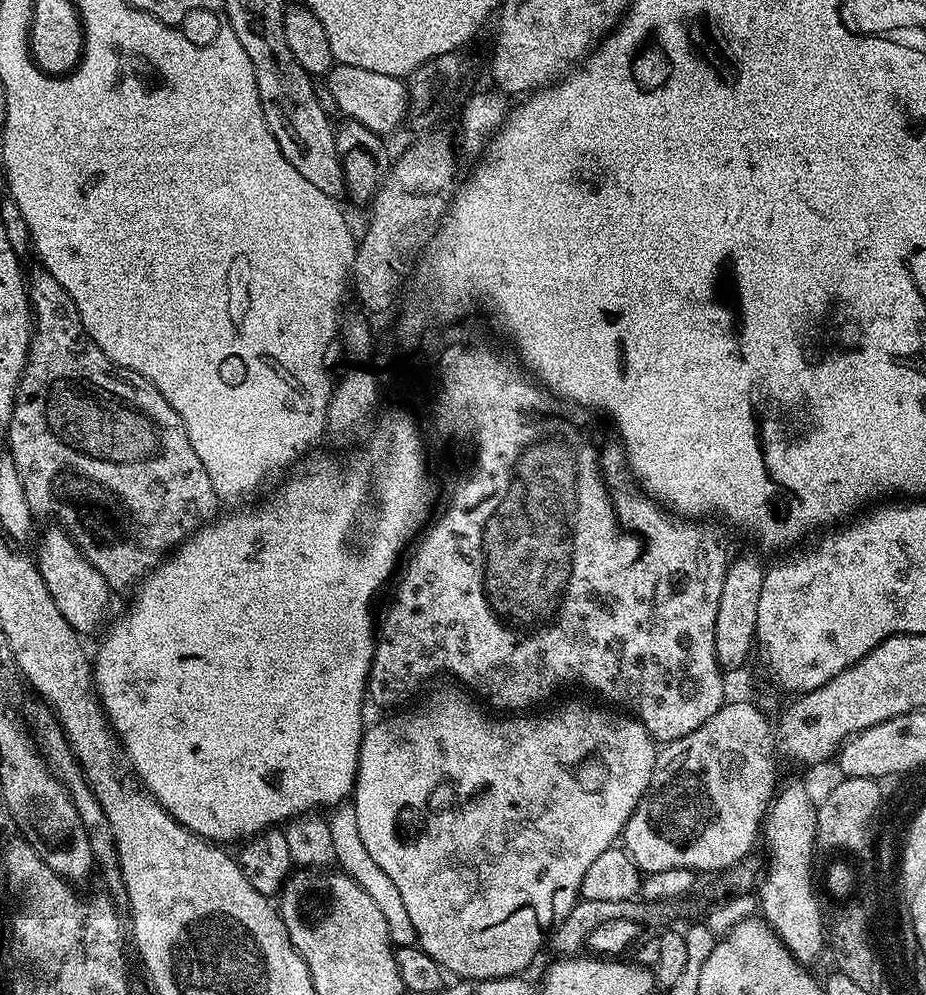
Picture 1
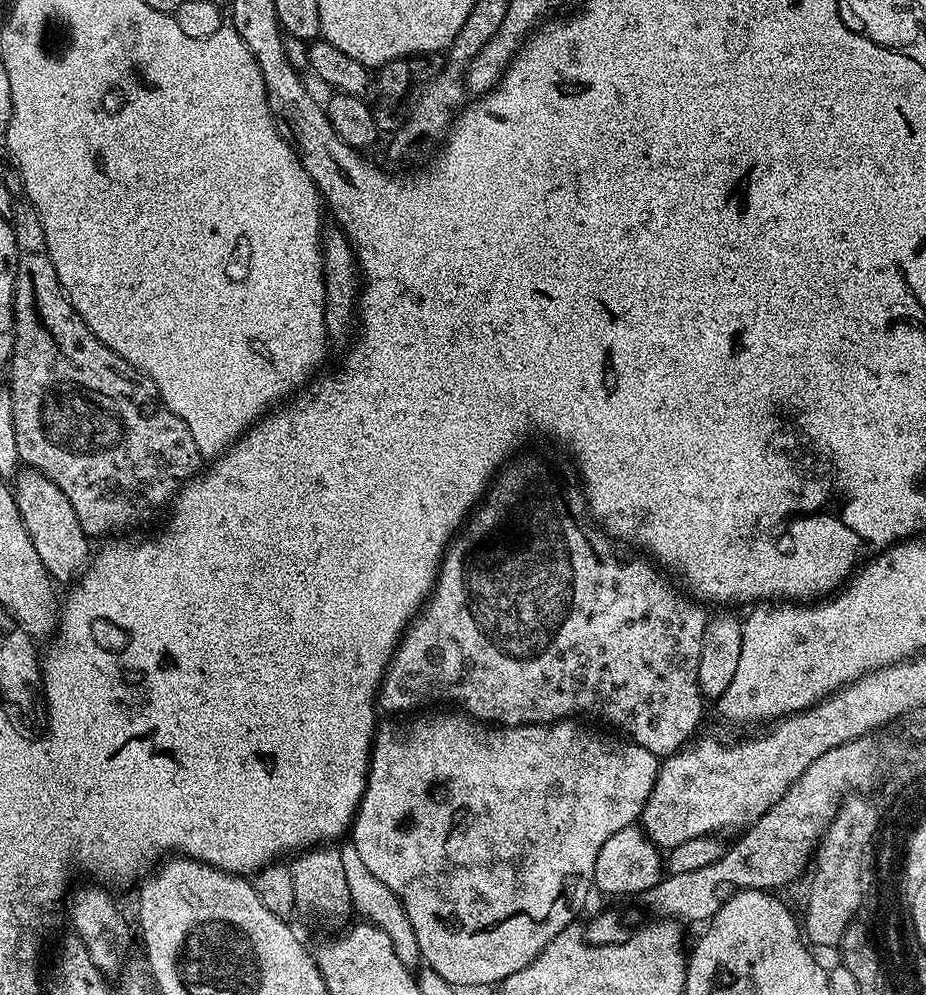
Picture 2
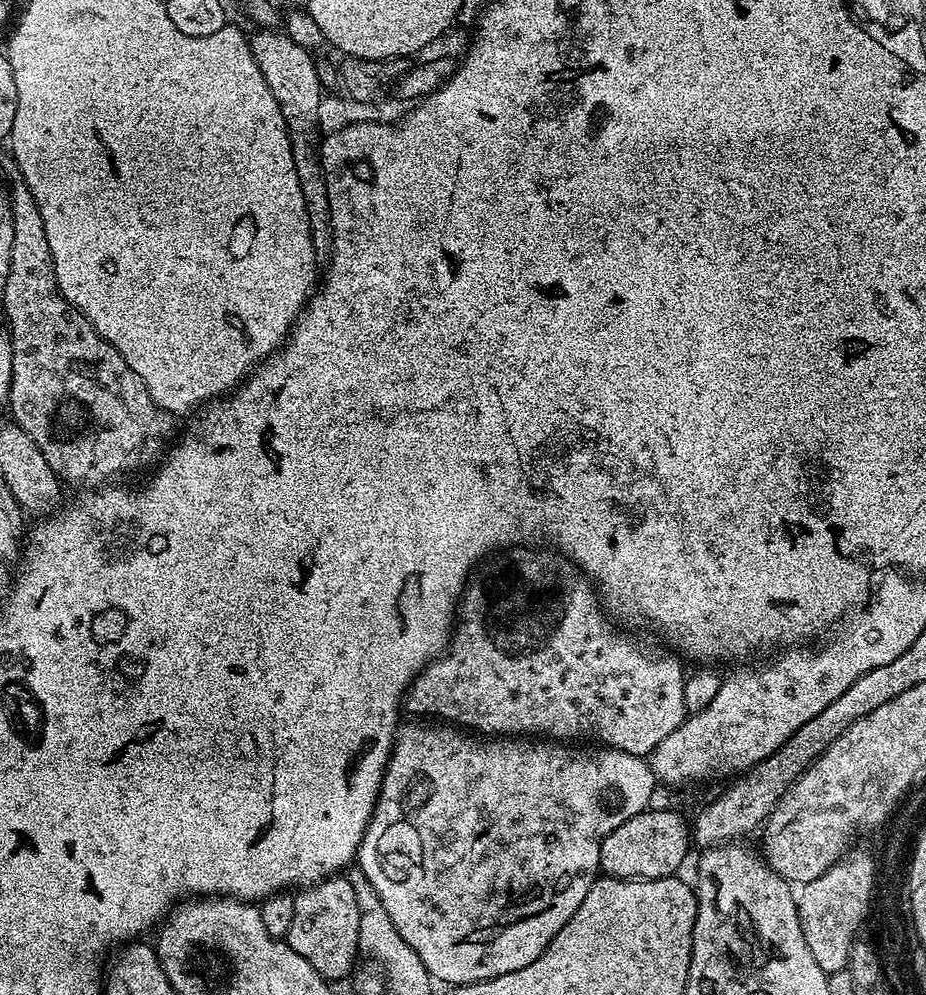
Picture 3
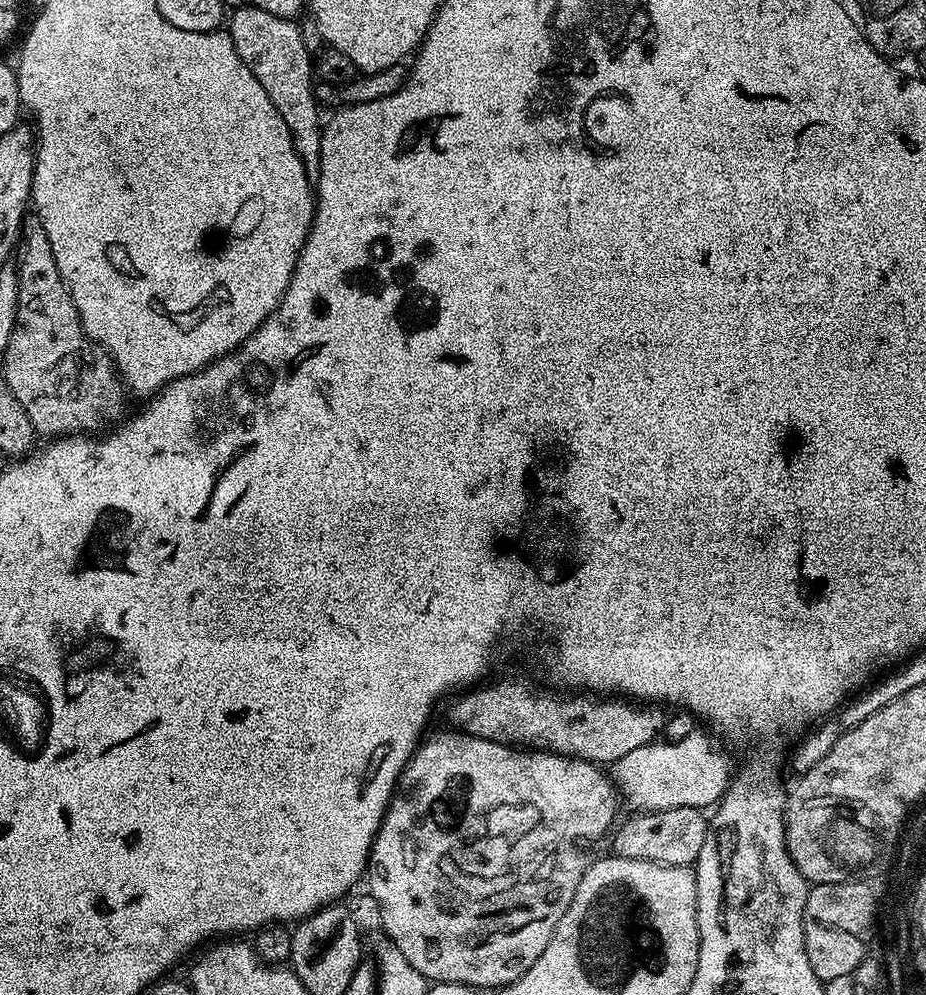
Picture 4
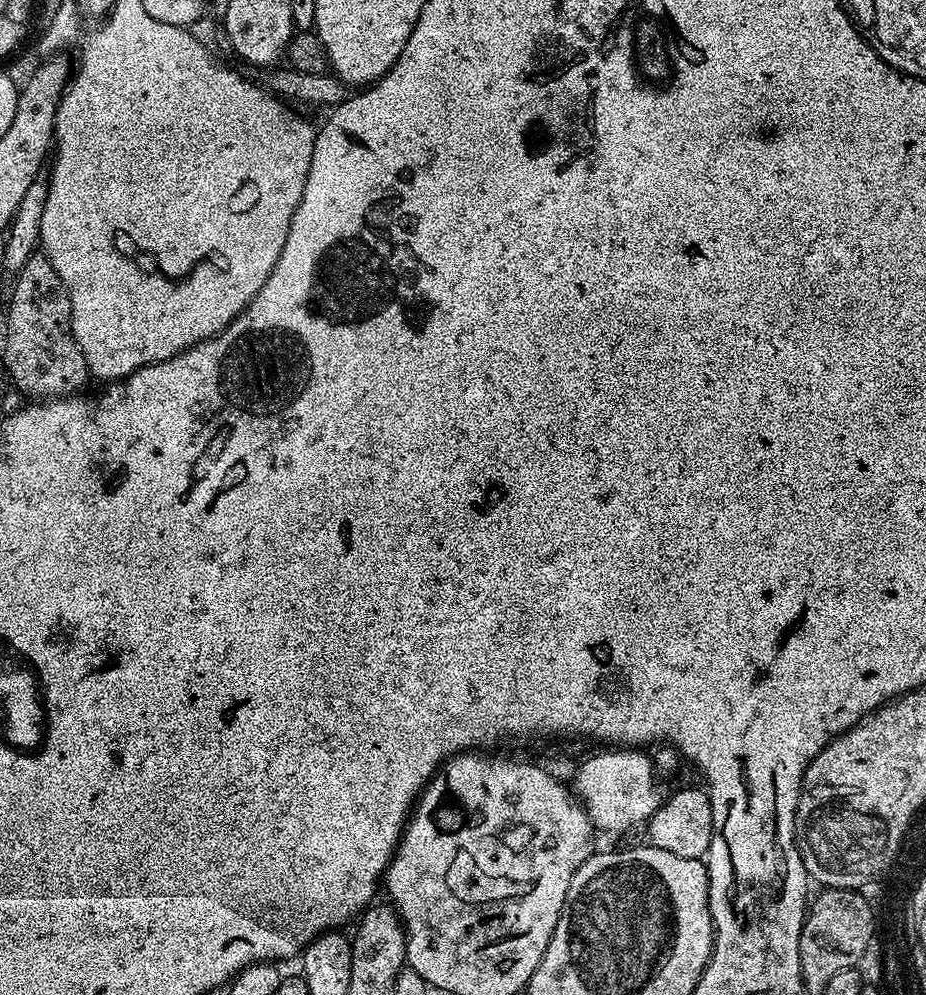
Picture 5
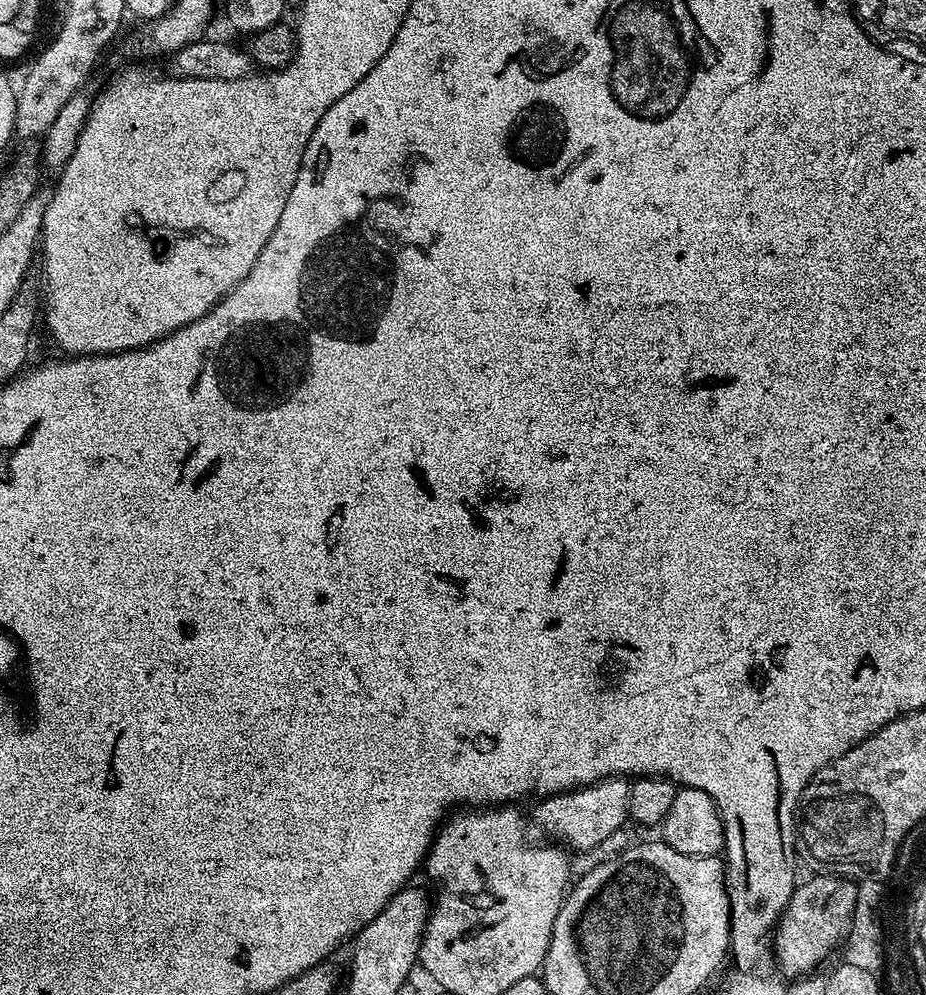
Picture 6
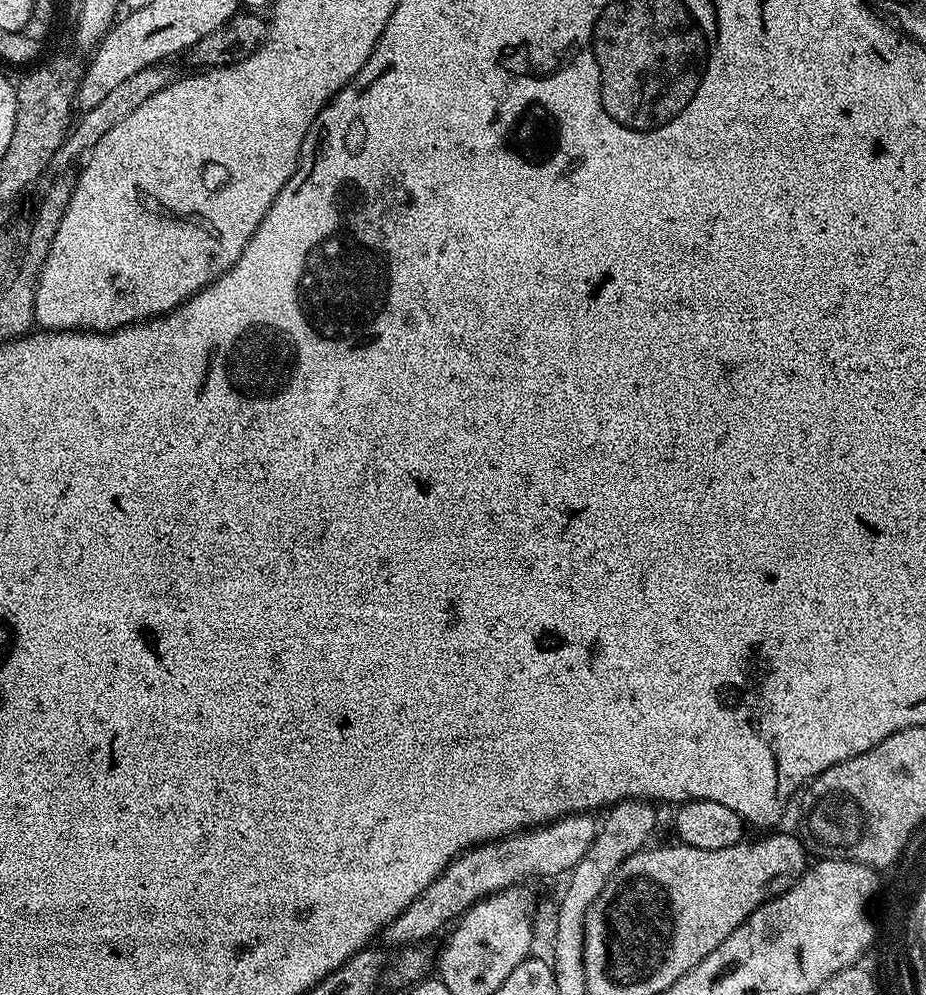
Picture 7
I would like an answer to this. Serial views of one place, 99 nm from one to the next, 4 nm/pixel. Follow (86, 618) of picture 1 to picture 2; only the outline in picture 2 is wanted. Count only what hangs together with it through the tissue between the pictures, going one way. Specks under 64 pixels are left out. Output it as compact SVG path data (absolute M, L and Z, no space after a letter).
M27 466L16 473L14 491L26 534L30 534L30 542L34 542L34 550L38 550L38 558L42 558L42 566L48 575L56 582L75 581L90 563L90 537L82 530L82 522L78 522L78 514L74 514L70 498L66 498L66 494L62 494L62 490L58 490L50 478Z

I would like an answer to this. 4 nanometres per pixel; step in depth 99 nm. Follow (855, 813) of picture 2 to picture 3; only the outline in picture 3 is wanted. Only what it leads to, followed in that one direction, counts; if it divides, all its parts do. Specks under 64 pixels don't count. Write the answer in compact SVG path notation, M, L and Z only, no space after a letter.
M856 851L851 859L828 872L823 879L818 877L814 878L814 882L799 885L795 893L796 909L806 946L810 946L814 962L818 962L818 966L822 966L826 973L842 970L844 958L848 957L848 942L852 932L855 932L856 924L859 924L864 915L864 906L867 904L871 872L872 865L868 856L864 851Z

